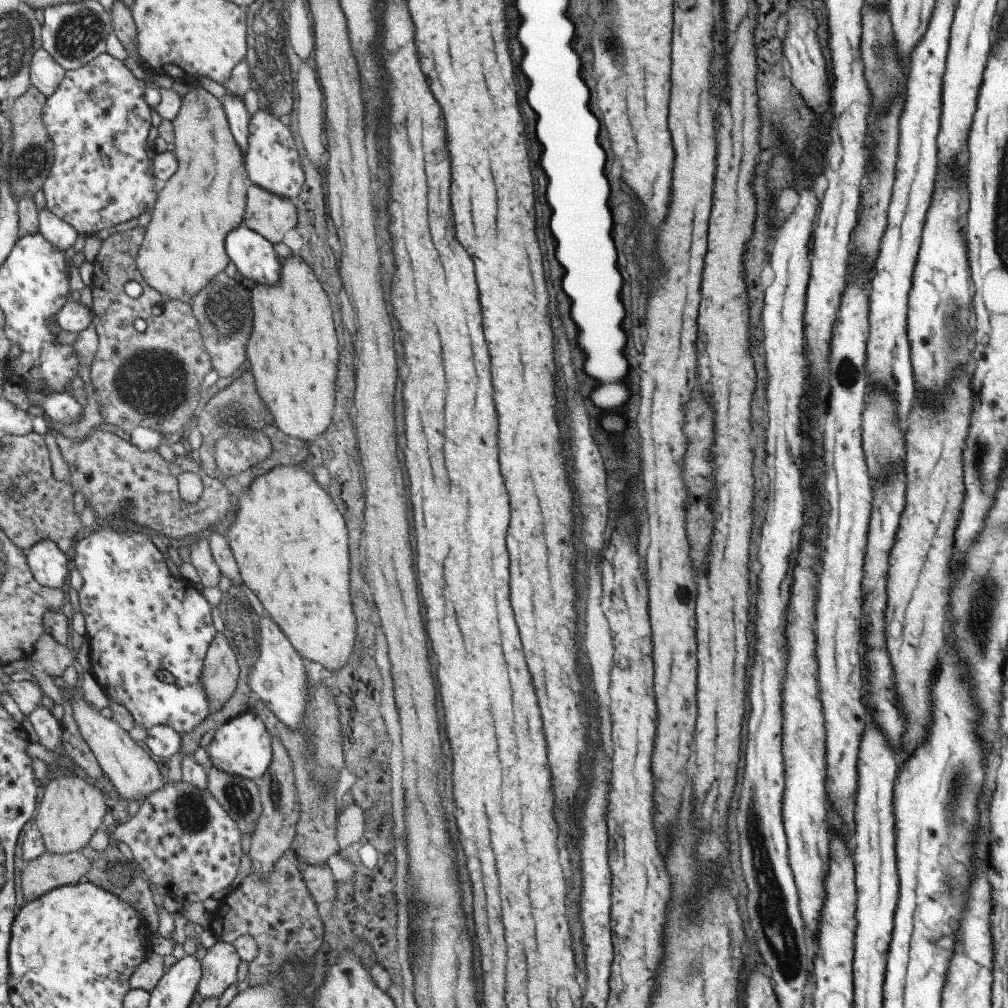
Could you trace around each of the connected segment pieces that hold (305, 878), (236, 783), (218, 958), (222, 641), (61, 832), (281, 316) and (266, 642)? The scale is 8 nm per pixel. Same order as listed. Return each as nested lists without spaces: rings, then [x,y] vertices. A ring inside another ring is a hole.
[[[305,864],[300,877],[315,903],[332,902],[335,898],[335,883],[326,864]]]
[[[210,765],[208,768],[208,789],[234,820],[240,836],[251,836],[261,810],[256,782],[221,772]]]
[[[218,941],[211,947],[202,960],[204,976],[201,977],[198,993],[204,998],[216,998],[221,992],[235,982],[237,972],[237,958],[232,943]]]
[[[218,632],[208,650],[202,677],[202,683],[210,698],[211,715],[221,710],[223,704],[229,700],[235,690],[237,676],[239,676],[239,666],[234,652],[223,632]]]
[[[61,775],[46,782],[36,818],[36,827],[44,836],[46,850],[53,854],[67,854],[88,846],[95,832],[104,828],[103,820],[109,812],[107,803],[101,785],[89,784],[81,776]]]
[[[289,255],[281,259],[280,266],[280,277],[273,286],[254,284],[251,289],[253,338],[249,338],[249,370],[257,374],[261,398],[269,402],[277,428],[287,436],[313,442],[331,422],[333,410],[339,354],[331,306],[300,256]]]
[[[269,615],[260,617],[260,646],[258,657],[252,668],[248,670],[248,686],[252,696],[263,701],[264,705],[288,729],[296,729],[304,717],[305,701],[308,699],[306,690],[306,674],[303,660],[291,646],[284,631],[280,629]]]

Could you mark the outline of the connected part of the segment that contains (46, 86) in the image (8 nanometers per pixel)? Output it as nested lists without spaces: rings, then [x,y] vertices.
[[[43,47],[32,60],[32,84],[43,94],[53,96],[63,82],[67,71]]]

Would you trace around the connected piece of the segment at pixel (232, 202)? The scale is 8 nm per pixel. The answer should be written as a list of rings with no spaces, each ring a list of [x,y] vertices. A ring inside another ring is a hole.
[[[191,88],[182,98],[180,113],[172,124],[175,142],[171,148],[180,167],[158,192],[136,263],[153,288],[168,297],[192,301],[229,264],[224,241],[229,232],[242,224],[241,216],[244,216],[243,208],[246,208],[243,180],[247,180],[248,174],[245,158],[228,126],[222,99],[213,96],[209,90]]]

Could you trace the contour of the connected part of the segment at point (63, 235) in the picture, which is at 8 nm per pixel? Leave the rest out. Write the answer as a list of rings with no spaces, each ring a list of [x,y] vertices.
[[[48,206],[40,210],[40,231],[62,251],[71,248],[79,238],[78,230],[51,212]]]

